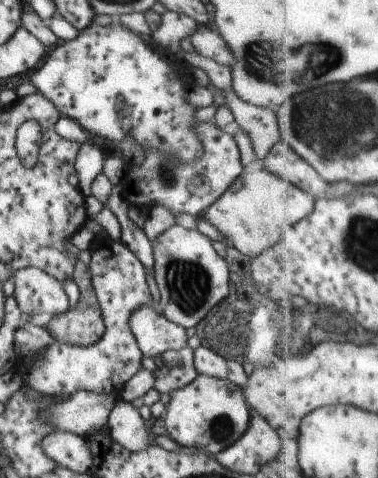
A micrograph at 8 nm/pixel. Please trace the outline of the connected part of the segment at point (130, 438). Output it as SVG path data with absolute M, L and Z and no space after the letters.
M118 398L109 413L106 426L110 437L124 449L137 452L151 443L161 445L164 450L178 452L183 450L173 439L167 435L159 436L149 434L144 429L144 420L139 411L129 401Z

